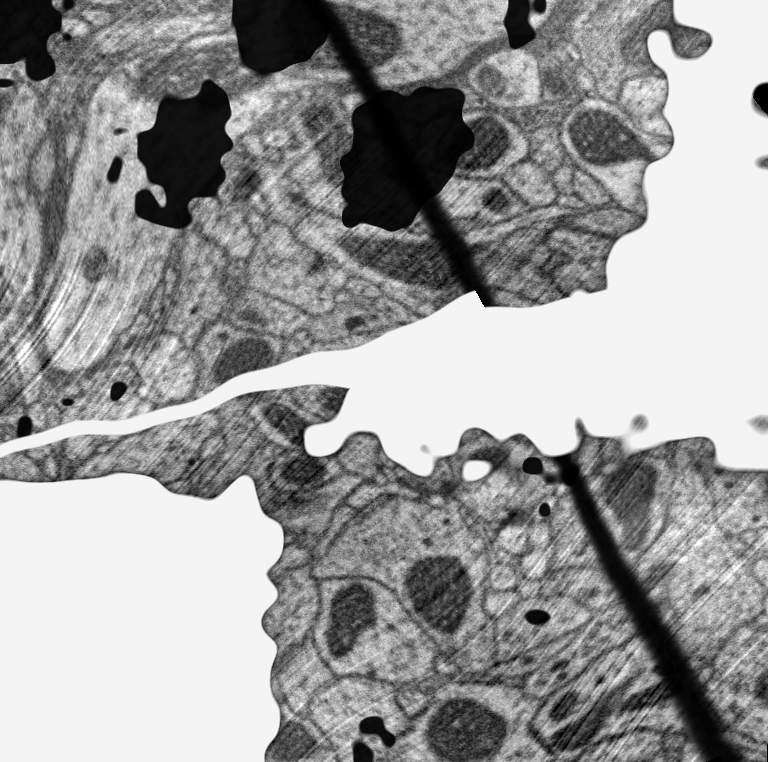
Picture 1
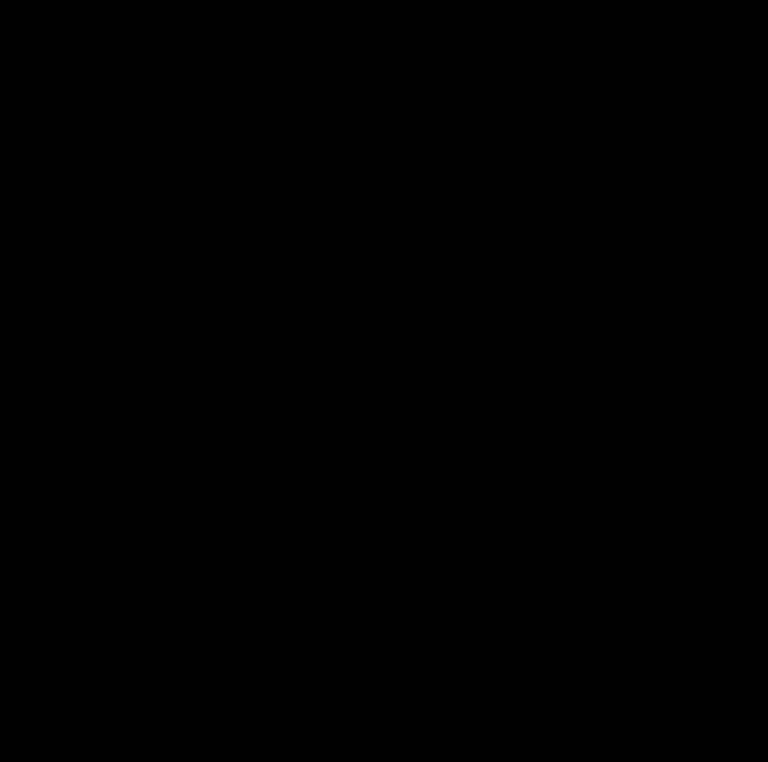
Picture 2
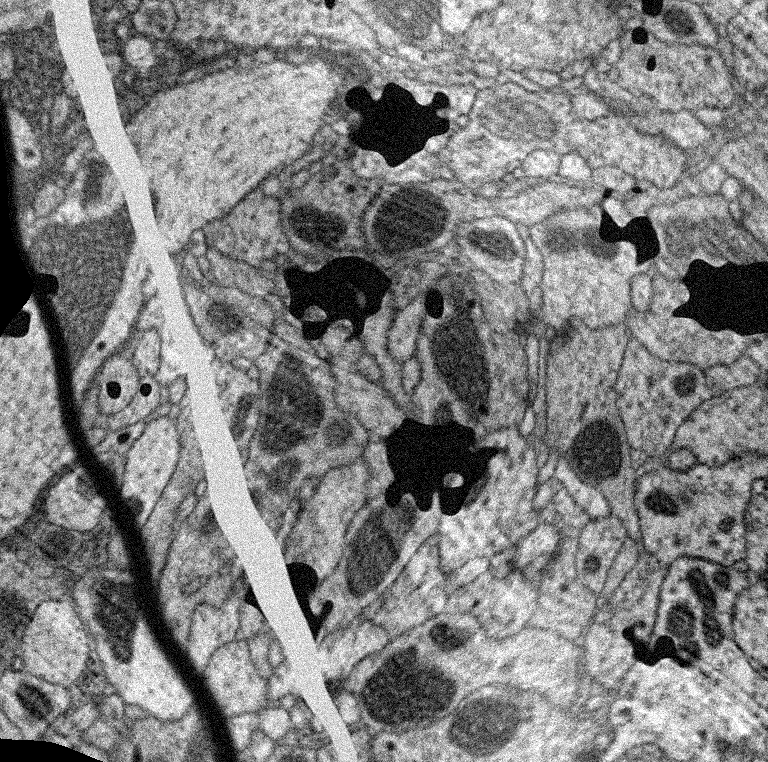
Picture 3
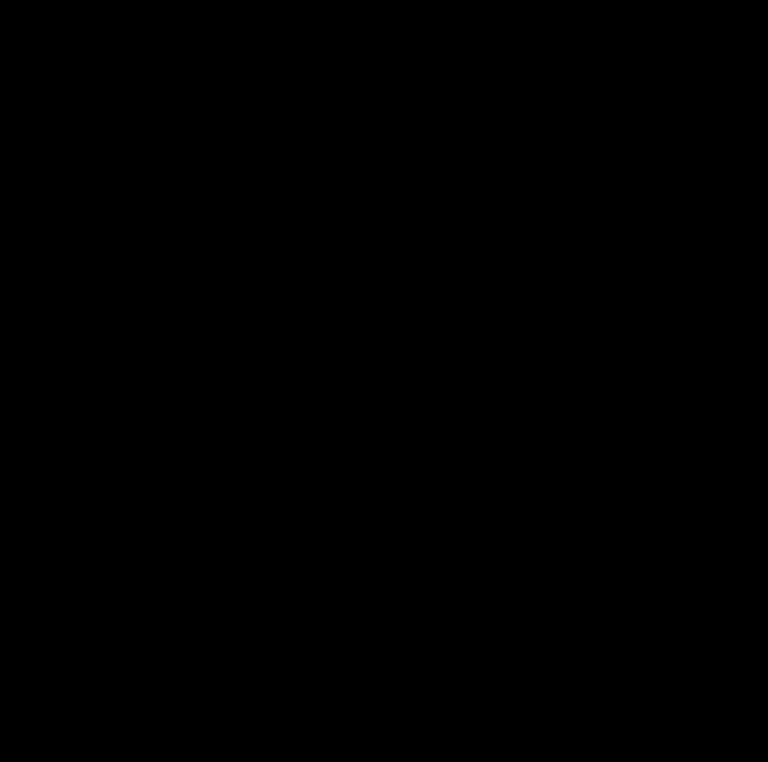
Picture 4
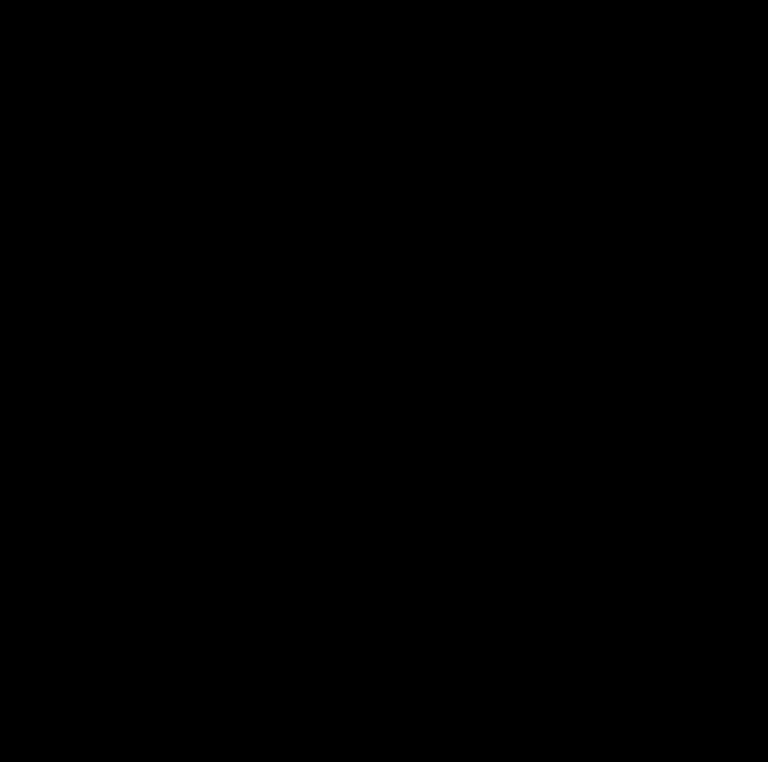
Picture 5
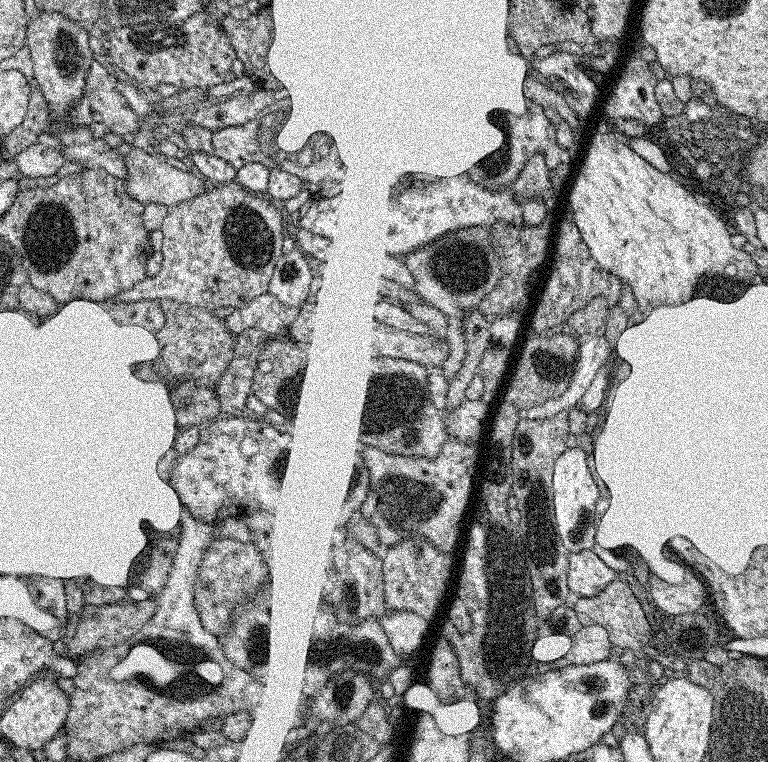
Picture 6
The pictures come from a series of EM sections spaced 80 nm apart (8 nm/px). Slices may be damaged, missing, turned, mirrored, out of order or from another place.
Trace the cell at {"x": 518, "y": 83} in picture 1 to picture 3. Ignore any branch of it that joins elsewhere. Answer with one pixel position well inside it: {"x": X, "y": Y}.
{"x": 79, "y": 497}

